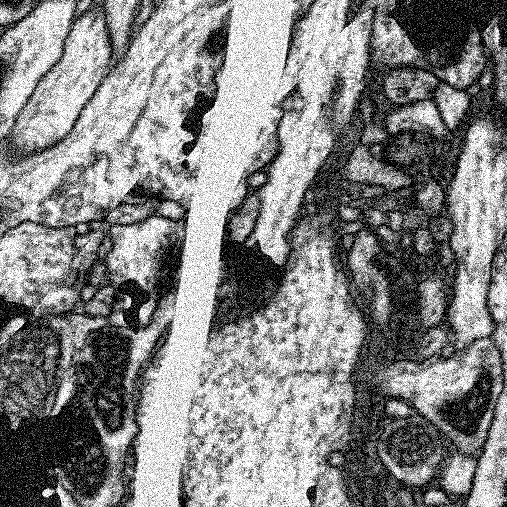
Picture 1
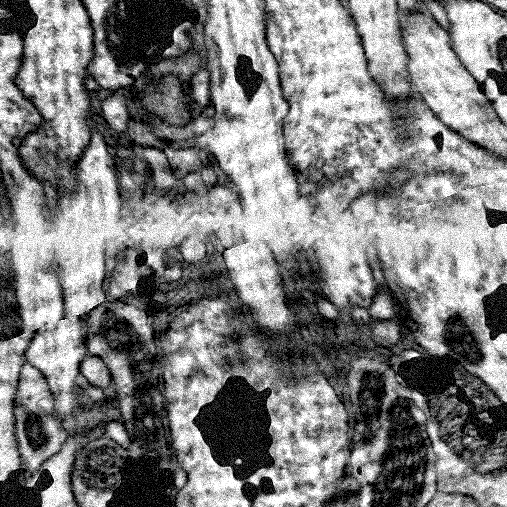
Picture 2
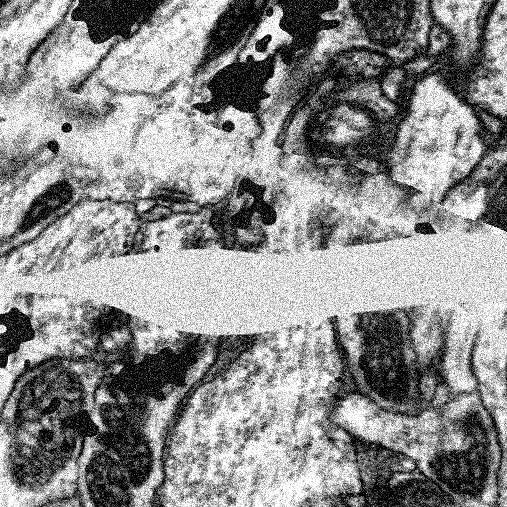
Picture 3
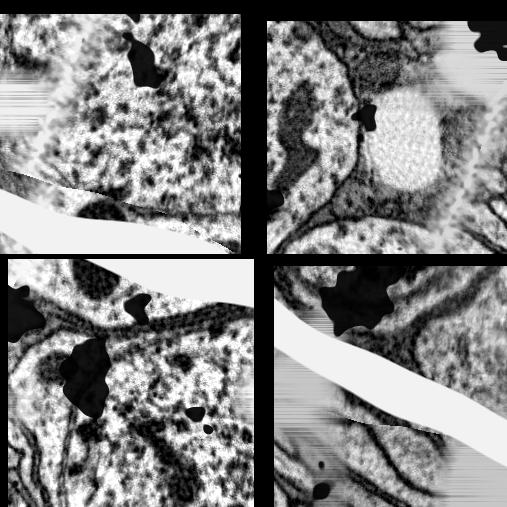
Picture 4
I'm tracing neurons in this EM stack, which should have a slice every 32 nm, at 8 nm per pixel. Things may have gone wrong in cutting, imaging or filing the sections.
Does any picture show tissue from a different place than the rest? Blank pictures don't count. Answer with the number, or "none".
4

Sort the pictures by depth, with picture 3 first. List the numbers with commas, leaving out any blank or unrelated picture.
3, 1, 2

